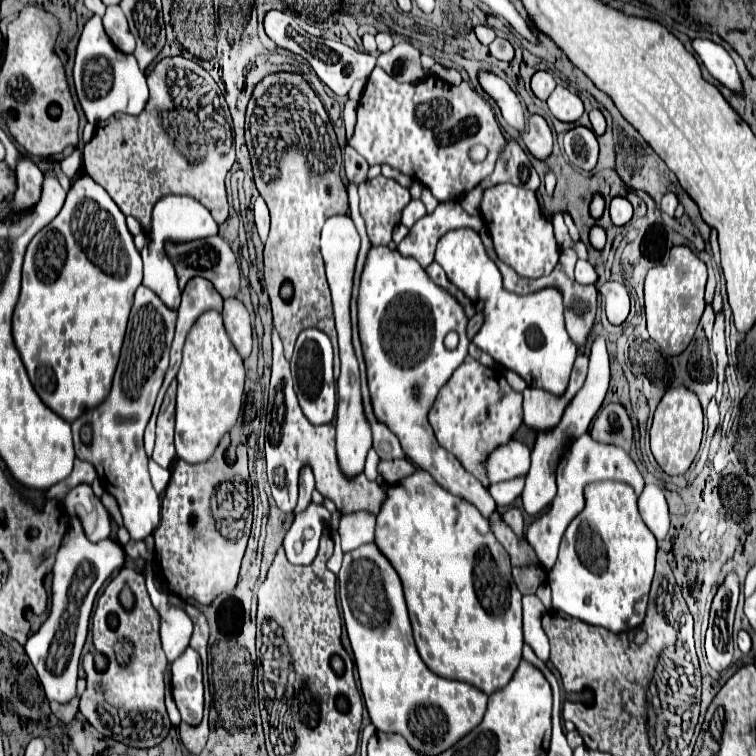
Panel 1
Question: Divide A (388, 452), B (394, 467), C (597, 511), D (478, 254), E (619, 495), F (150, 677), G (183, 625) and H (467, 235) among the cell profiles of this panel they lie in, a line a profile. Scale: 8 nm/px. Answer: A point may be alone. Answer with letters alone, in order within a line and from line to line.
A
B
C E
D H
F
G

